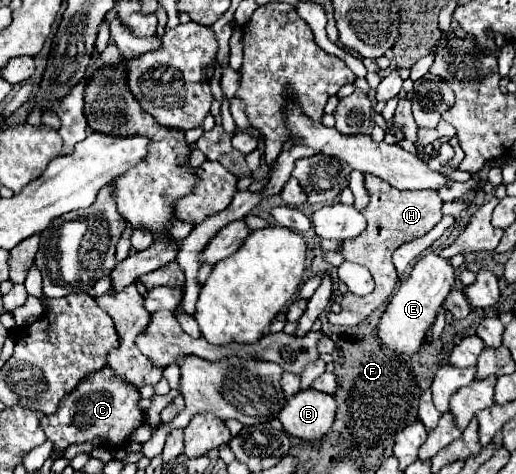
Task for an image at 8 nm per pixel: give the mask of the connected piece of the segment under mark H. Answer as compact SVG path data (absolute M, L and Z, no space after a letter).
M365 174L365 188L369 192L369 204L361 212L367 218L367 228L357 238L345 240L339 248L341 248L341 254L345 260L361 264L361 266L369 266L369 272L375 280L375 290L367 296L355 296L351 292L343 294L341 312L327 316L329 324L333 324L333 326L357 326L377 306L381 306L387 300L387 296L395 290L397 280L399 280L397 270L391 262L393 252L401 244L411 242L419 236L425 236L443 216L441 214L443 202L435 190L397 190L389 182L385 182L373 174Z

